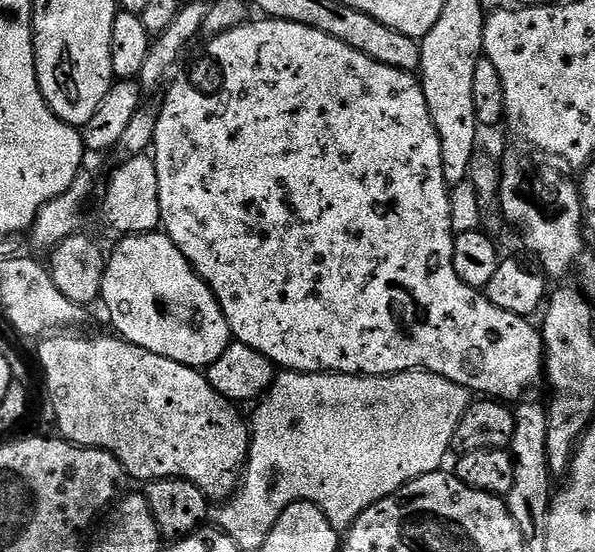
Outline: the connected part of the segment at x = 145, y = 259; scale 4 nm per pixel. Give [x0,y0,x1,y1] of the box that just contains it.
[100,231,232,371]

